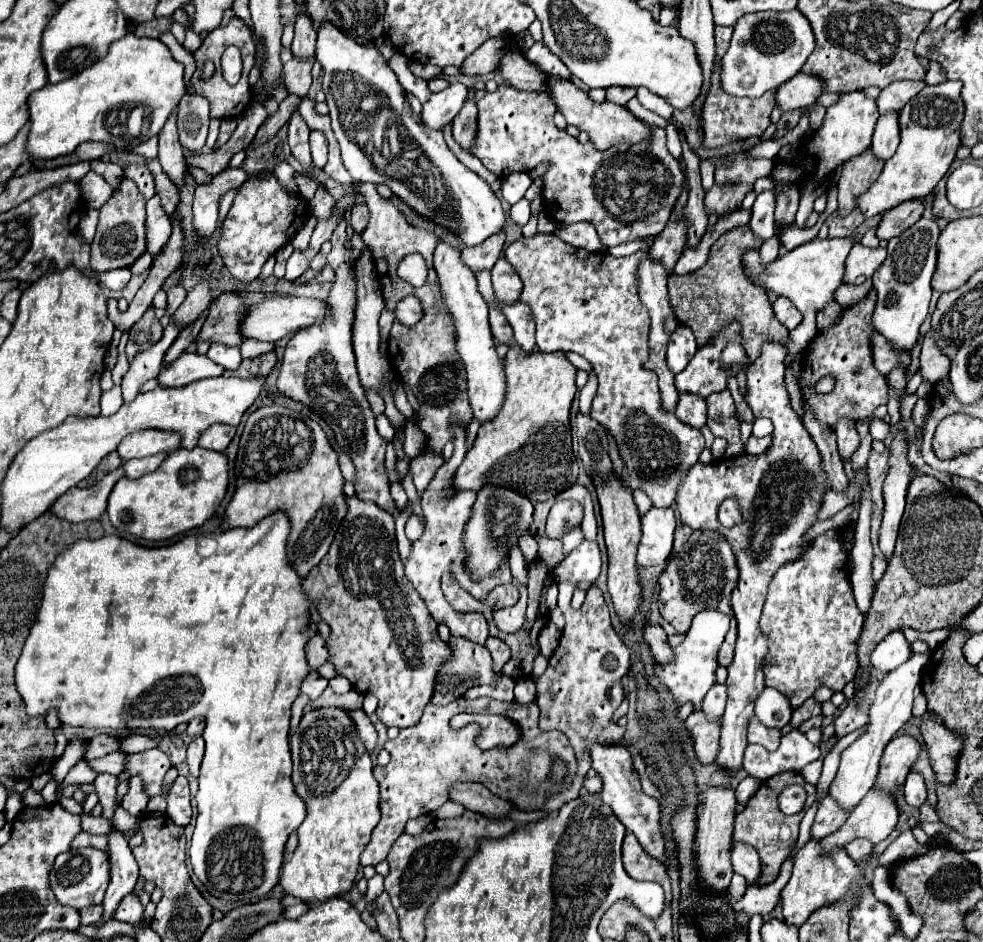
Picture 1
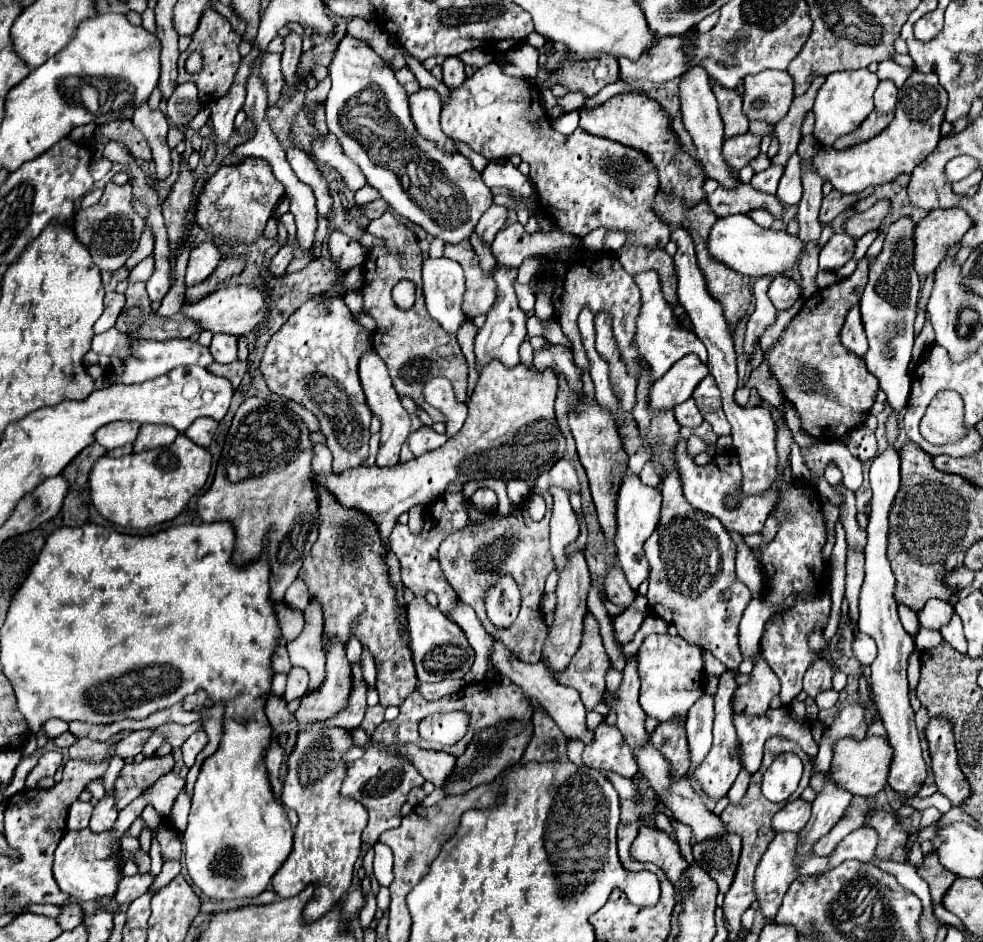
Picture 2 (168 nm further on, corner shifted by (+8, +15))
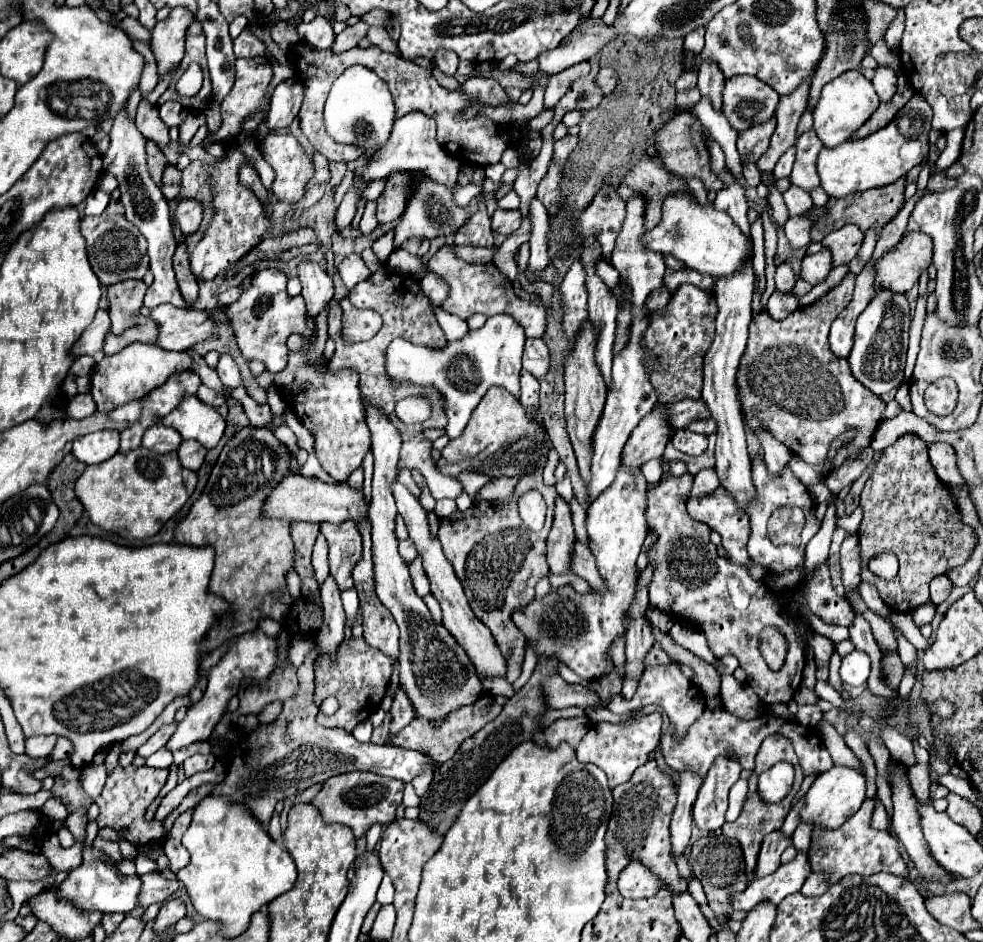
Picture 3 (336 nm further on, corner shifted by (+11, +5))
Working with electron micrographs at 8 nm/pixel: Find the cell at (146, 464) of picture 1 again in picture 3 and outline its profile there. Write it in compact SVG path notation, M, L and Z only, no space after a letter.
M154 425L142 437L142 447L154 453L170 453L176 451L180 445L180 433L170 427Z

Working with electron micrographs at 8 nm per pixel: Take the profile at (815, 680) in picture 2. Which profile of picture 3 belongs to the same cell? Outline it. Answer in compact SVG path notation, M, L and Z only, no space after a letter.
M814 635L810 641L810 647L814 649L814 661L816 661L816 679L828 681L828 661L834 651L834 643L828 637Z

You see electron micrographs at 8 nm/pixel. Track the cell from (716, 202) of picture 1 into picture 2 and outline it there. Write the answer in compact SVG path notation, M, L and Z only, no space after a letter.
M747 131L745 135L737 135L737 137L731 137L729 141L725 141L723 153L725 153L725 159L729 161L729 165L735 171L739 171L753 157L759 155L759 145L761 145L761 135L753 135L751 131Z

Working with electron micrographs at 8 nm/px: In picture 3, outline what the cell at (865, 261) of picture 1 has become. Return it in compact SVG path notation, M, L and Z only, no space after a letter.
M824 247L820 253L816 253L816 255L806 255L806 257L802 259L800 277L806 279L808 283L818 285L818 283L822 283L822 281L828 277L828 273L830 273L832 269L834 269L834 265L832 265L832 255L830 255L830 251L826 251L826 247Z

